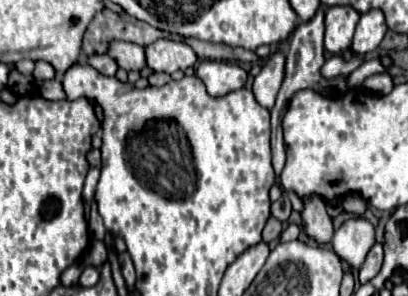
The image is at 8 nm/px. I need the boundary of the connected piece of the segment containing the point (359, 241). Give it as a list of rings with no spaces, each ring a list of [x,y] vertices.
[[[351,216],[335,230],[331,244],[341,260],[359,268],[375,244],[375,228],[365,216]]]

